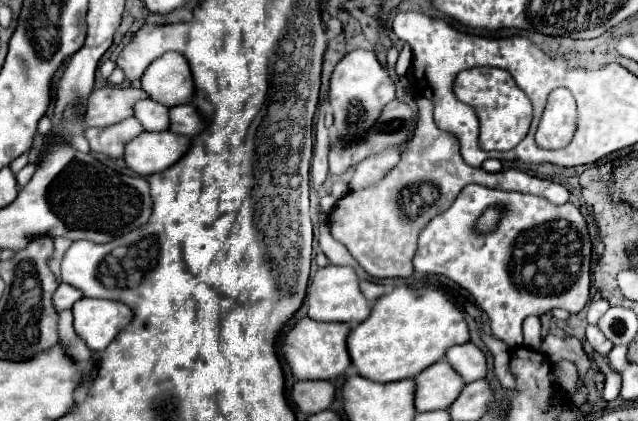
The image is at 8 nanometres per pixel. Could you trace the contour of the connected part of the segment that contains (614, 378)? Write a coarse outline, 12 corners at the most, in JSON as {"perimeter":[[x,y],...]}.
{"perimeter":[[594,355],[606,375],[602,401],[612,403],[620,397],[622,375],[612,371],[604,357]]}

